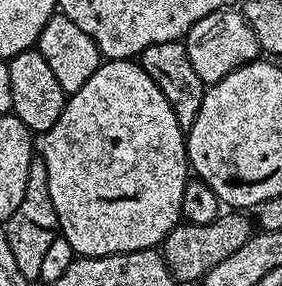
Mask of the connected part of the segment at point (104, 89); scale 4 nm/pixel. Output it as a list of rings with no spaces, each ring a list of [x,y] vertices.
[[[112,59],[103,62],[96,69],[96,73],[88,77],[87,83],[80,85],[80,89],[67,98],[56,125],[52,125],[52,129],[44,132],[41,139],[40,158],[48,169],[48,194],[52,196],[52,205],[56,205],[58,229],[61,238],[66,239],[68,245],[72,245],[75,256],[91,259],[129,251],[149,251],[157,248],[167,233],[178,226],[182,219],[184,189],[192,175],[190,160],[186,158],[184,128],[176,121],[176,113],[172,113],[172,105],[168,105],[168,97],[164,97],[164,93],[160,93],[160,85],[156,85],[156,81],[152,81],[152,77],[144,73],[141,62],[134,59]]]

